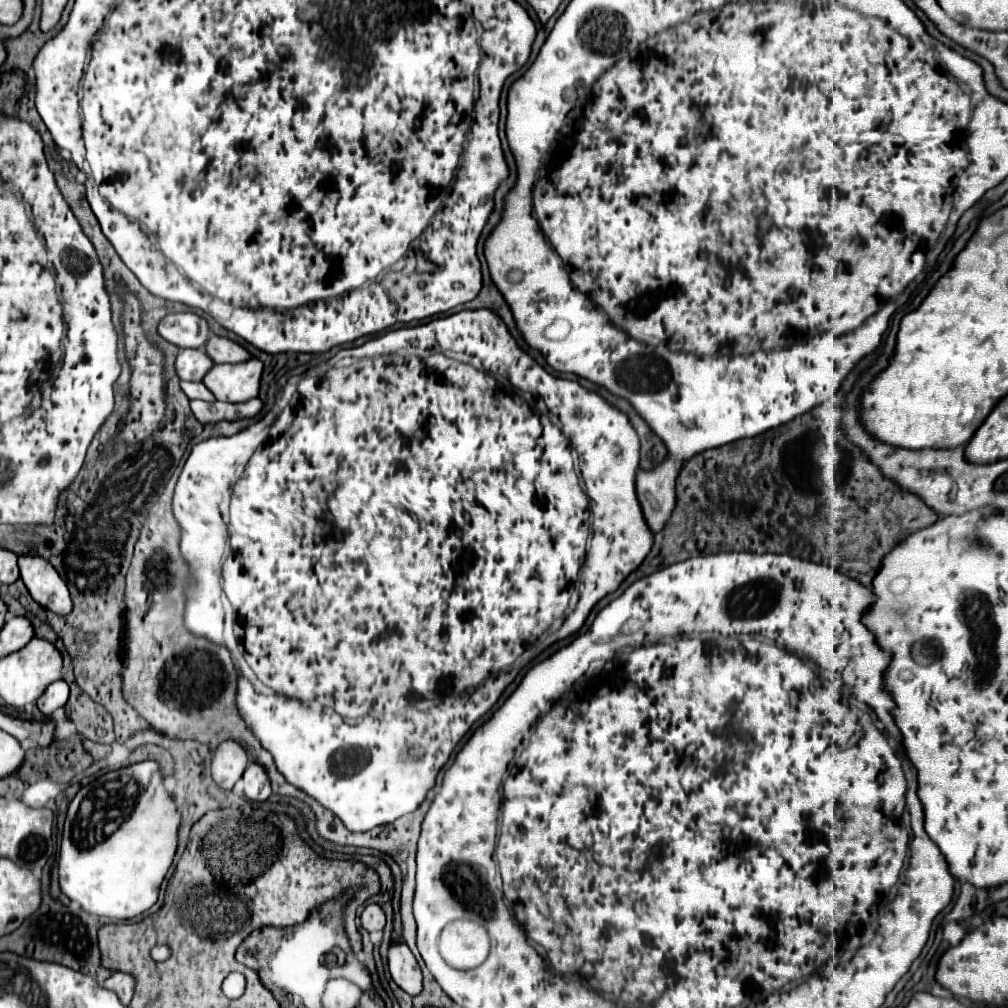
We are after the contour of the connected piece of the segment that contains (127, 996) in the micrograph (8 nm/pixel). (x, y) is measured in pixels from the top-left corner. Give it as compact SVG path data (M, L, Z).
M115 971L105 983L105 987L117 991L117 995L121 997L121 1001L127 1005L133 999L133 991L135 991L135 977L131 973L121 973Z

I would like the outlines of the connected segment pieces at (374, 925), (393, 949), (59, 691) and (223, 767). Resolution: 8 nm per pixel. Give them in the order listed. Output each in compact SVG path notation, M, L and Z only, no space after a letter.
M367 905L361 913L361 925L363 929L371 931L383 931L385 927L385 913L381 911L379 905Z
M391 941L387 951L387 961L389 961L389 973L393 981L409 995L417 995L423 987L421 969L417 965L417 959L409 951L409 947L401 941Z
M55 681L51 683L45 693L37 699L37 707L43 715L53 715L57 709L61 709L67 703L69 697L69 685L65 681Z
M225 741L217 747L211 761L211 777L223 789L233 789L243 771L247 769L247 755L239 743Z

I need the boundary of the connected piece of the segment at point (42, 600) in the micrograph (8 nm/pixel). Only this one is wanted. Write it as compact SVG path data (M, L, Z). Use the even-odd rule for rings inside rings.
M19 557L19 571L31 597L41 607L53 611L59 617L65 617L73 611L73 601L65 581L49 563L45 563L45 559Z

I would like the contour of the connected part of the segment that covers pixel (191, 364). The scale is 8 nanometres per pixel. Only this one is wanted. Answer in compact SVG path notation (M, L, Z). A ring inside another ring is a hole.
M181 349L175 359L175 371L185 381L201 381L211 365L213 361L201 349Z

